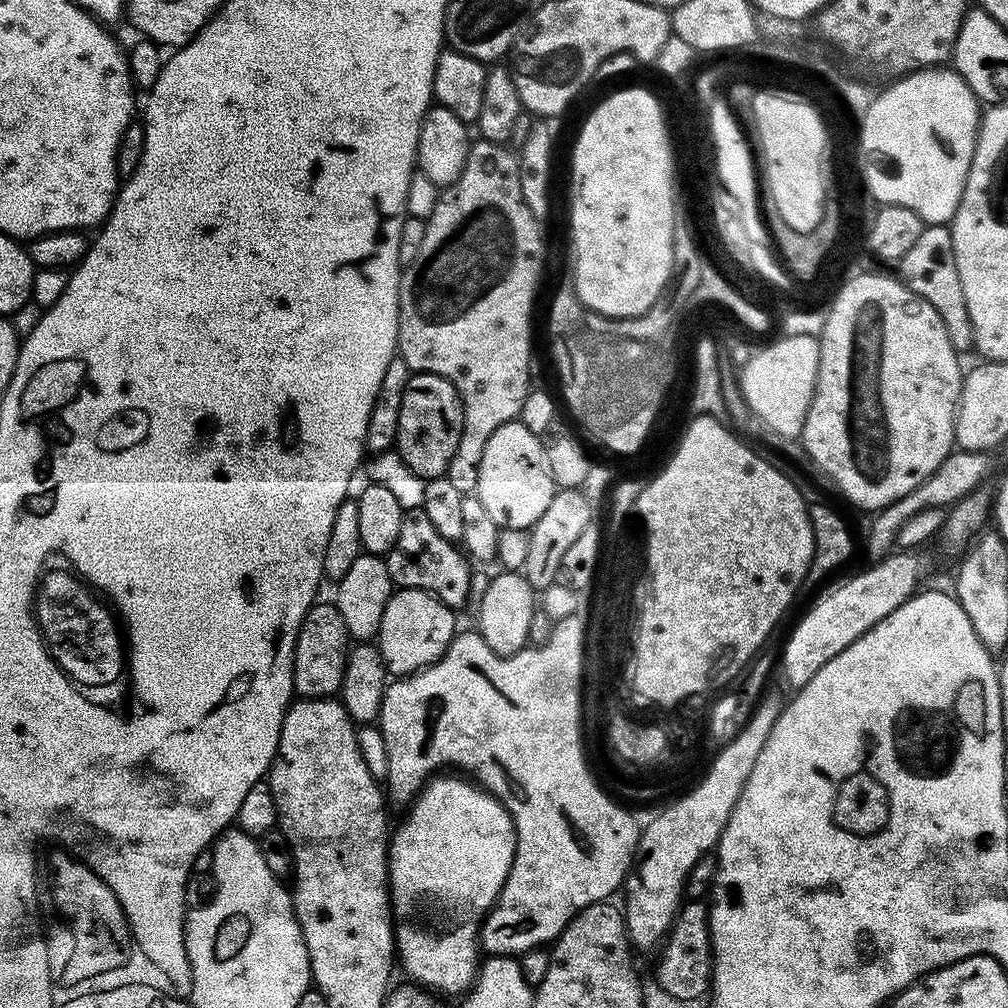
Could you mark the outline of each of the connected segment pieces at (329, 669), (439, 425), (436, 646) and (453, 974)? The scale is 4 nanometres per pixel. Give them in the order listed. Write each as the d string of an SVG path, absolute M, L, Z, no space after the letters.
M319 601L303 619L296 637L293 656L292 685L293 691L301 699L327 699L333 697L340 689L345 674L345 662L350 647L350 637L345 622L339 614L335 603Z
M429 372L409 375L402 394L402 406L398 410L398 434L394 448L415 475L427 482L447 473L450 458L454 458L454 450L458 450L463 425L464 403L449 380Z
M396 588L386 610L382 610L382 626L378 637L378 647L384 666L393 677L411 676L429 668L444 657L444 651L456 636L457 613L446 607L439 598L430 592L413 588Z
M437 774L431 777L429 783L425 784L423 788L420 789L415 800L412 801L410 805L410 810L412 812L408 812L404 816L404 821L401 822L400 825L395 825L394 831L391 833L390 839L388 841L388 891L390 893L390 911L394 917L394 952L398 957L398 964L404 967L404 972L408 975L407 979L411 981L412 984L419 986L425 990L431 990L433 993L442 994L440 992L445 992L448 996L456 996L459 997L461 994L467 993L469 989L471 989L475 978L476 973L478 971L478 959L476 960L476 952L478 953L478 937L480 935L480 925L485 916L488 915L488 911L492 909L493 904L496 903L496 899L500 897L500 891L504 888L504 883L506 882L506 878L510 874L510 866L512 865L512 859L514 858L514 854L516 853L516 827L512 824L512 819L510 818L510 814L507 810L501 806L500 801L496 799L495 796L492 795L491 792L480 787L479 784L473 782L471 779L464 778L464 781L460 784L460 800L456 796L451 796L448 792L436 792L436 788L440 788L444 784L443 775Z

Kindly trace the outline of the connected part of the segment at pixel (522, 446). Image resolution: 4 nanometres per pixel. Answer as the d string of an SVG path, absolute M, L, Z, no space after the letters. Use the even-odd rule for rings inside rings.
M519 419L498 426L482 450L482 466L478 466L478 486L475 495L486 506L490 518L501 528L531 529L546 514L546 506L557 494L556 483L550 474L548 449L545 441L535 436Z

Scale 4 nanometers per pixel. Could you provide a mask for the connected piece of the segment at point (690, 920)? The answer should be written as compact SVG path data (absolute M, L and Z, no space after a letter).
M689 899L681 907L659 952L656 980L666 995L676 1000L696 1000L703 992L705 995L709 991L712 982L712 939L708 929L708 904L703 899Z

